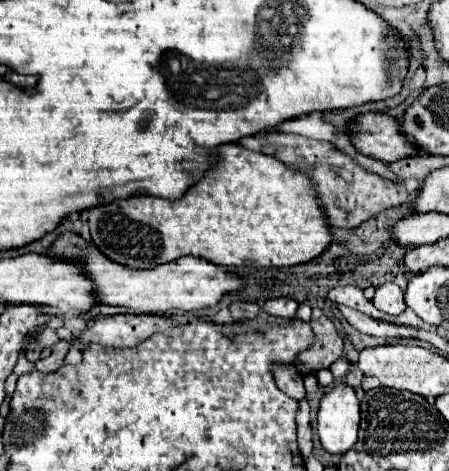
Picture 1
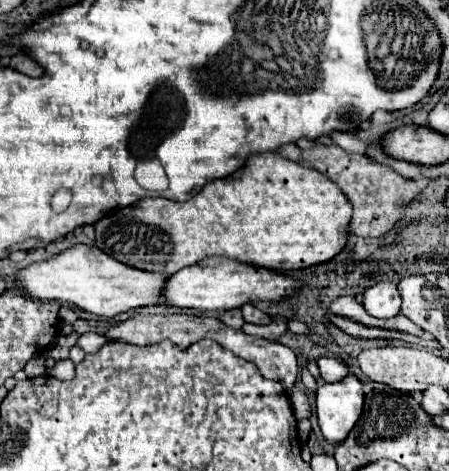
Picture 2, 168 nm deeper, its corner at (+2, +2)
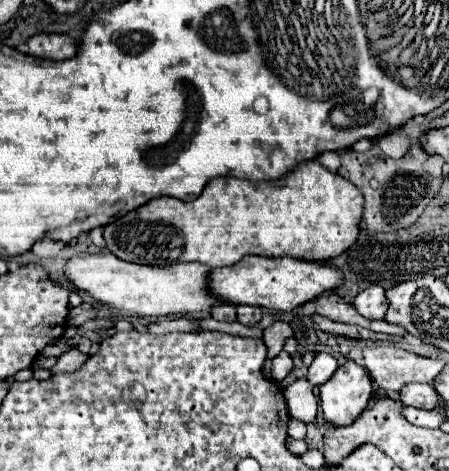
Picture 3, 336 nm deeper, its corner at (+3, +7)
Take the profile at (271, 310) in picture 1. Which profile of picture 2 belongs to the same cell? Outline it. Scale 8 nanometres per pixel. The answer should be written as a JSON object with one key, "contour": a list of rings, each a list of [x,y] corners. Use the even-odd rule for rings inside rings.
{"contour":[[[250,303],[242,307],[242,315],[244,315],[244,319],[246,319],[248,323],[256,323],[256,325],[268,325],[268,323],[272,323],[272,317],[270,317],[268,313],[260,311],[258,307],[254,307],[254,305],[250,305]]]}

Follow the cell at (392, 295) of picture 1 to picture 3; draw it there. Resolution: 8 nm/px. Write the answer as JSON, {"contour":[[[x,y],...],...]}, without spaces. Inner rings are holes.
{"contour":[[[373,284],[355,296],[353,306],[361,316],[371,318],[371,320],[381,320],[387,312],[389,304],[385,298],[385,290],[381,286]]]}

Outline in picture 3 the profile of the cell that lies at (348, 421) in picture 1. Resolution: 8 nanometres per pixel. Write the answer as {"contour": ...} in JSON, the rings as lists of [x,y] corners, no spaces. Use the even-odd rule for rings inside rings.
{"contour":[[[347,360],[319,388],[325,420],[335,426],[353,424],[353,420],[367,408],[371,392],[373,382],[369,372],[353,360]]]}

